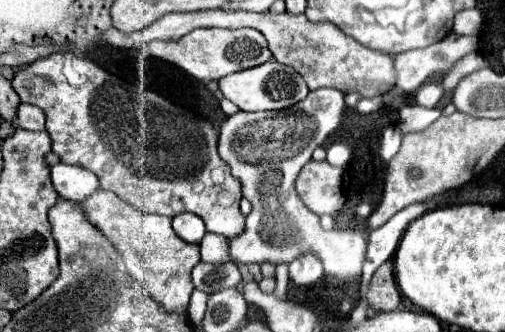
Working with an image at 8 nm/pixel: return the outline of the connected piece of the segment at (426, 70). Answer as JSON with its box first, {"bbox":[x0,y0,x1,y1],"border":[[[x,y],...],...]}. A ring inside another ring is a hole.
{"bbox":[394,36,478,94],"border":[[[460,36],[458,40],[440,40],[426,48],[408,50],[394,56],[396,88],[404,94],[416,92],[424,82],[434,76],[444,76],[458,62],[458,58],[474,52],[478,44],[476,36]]]}

